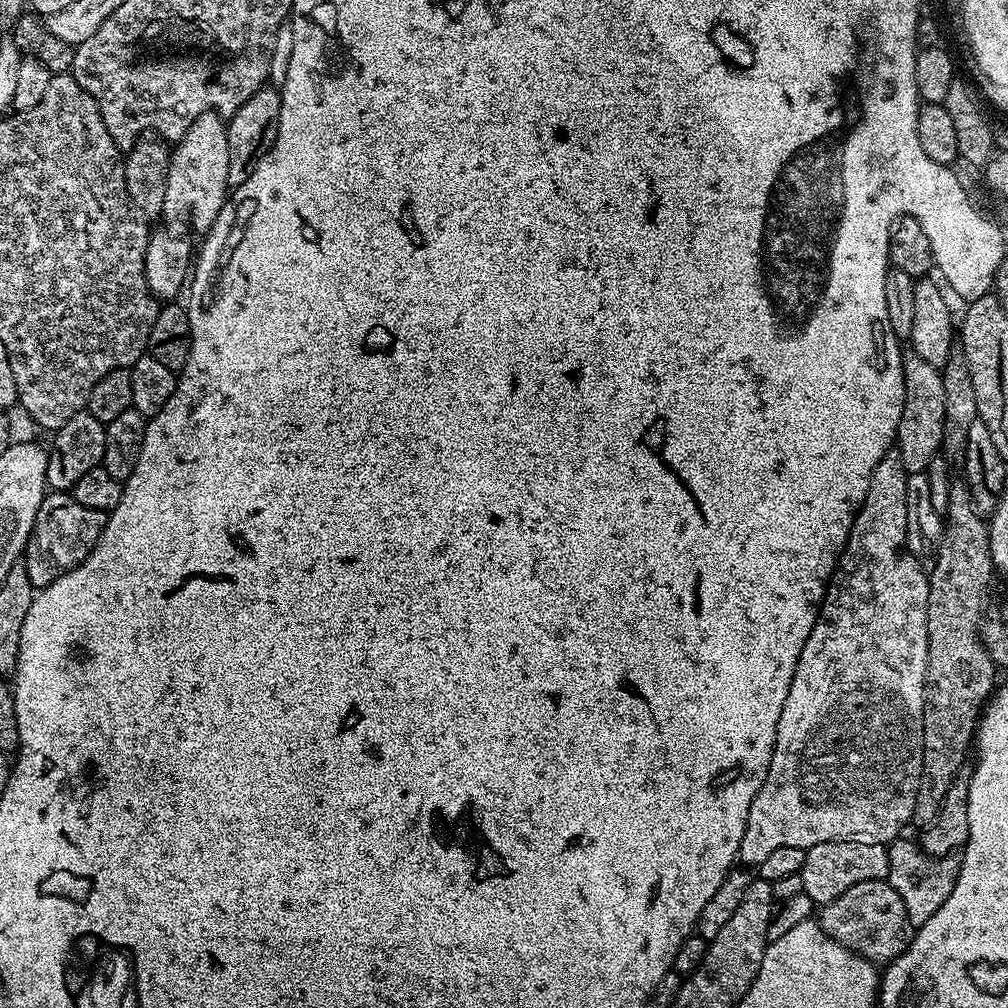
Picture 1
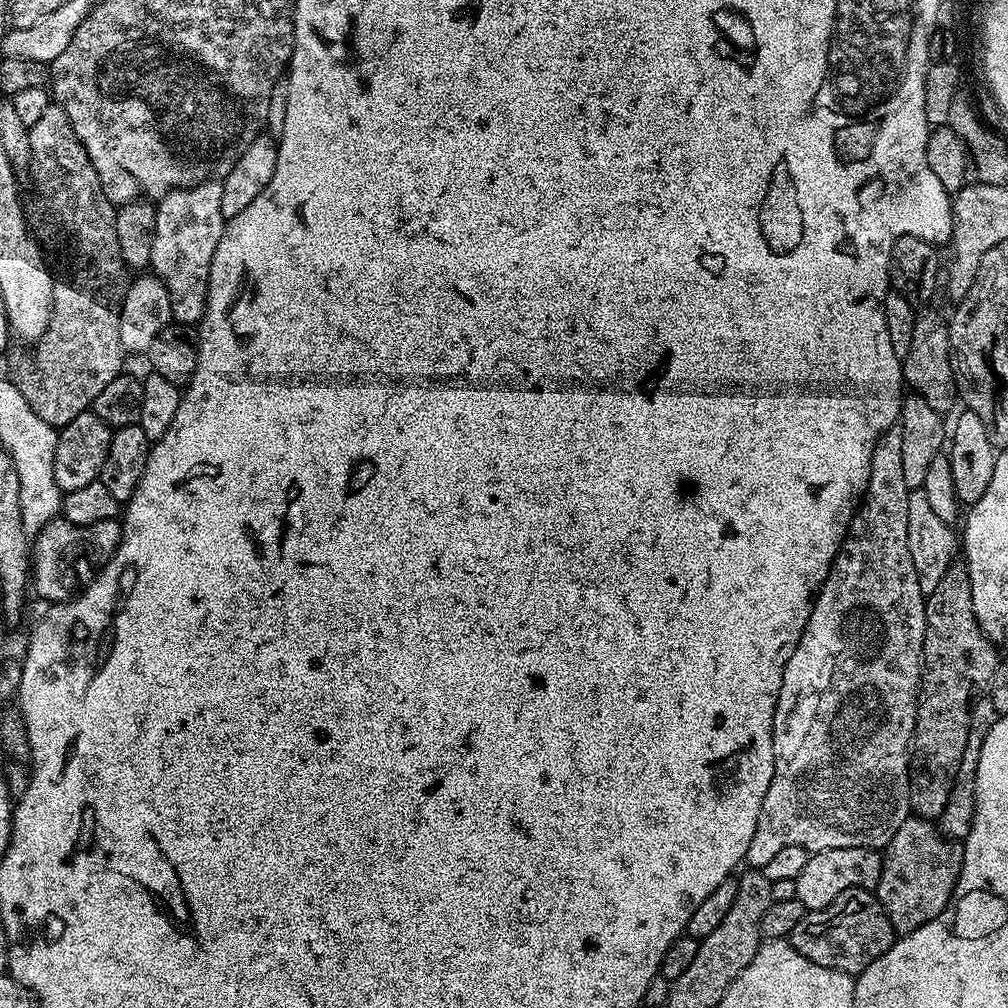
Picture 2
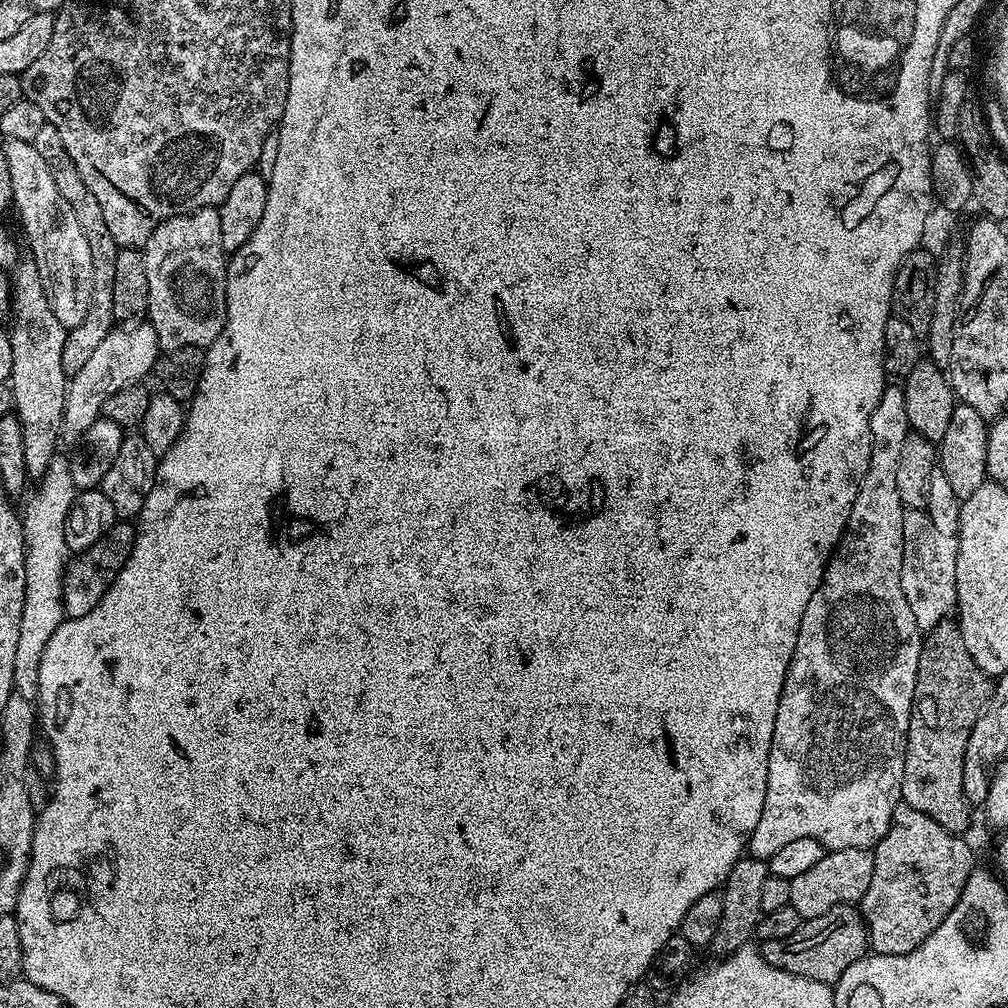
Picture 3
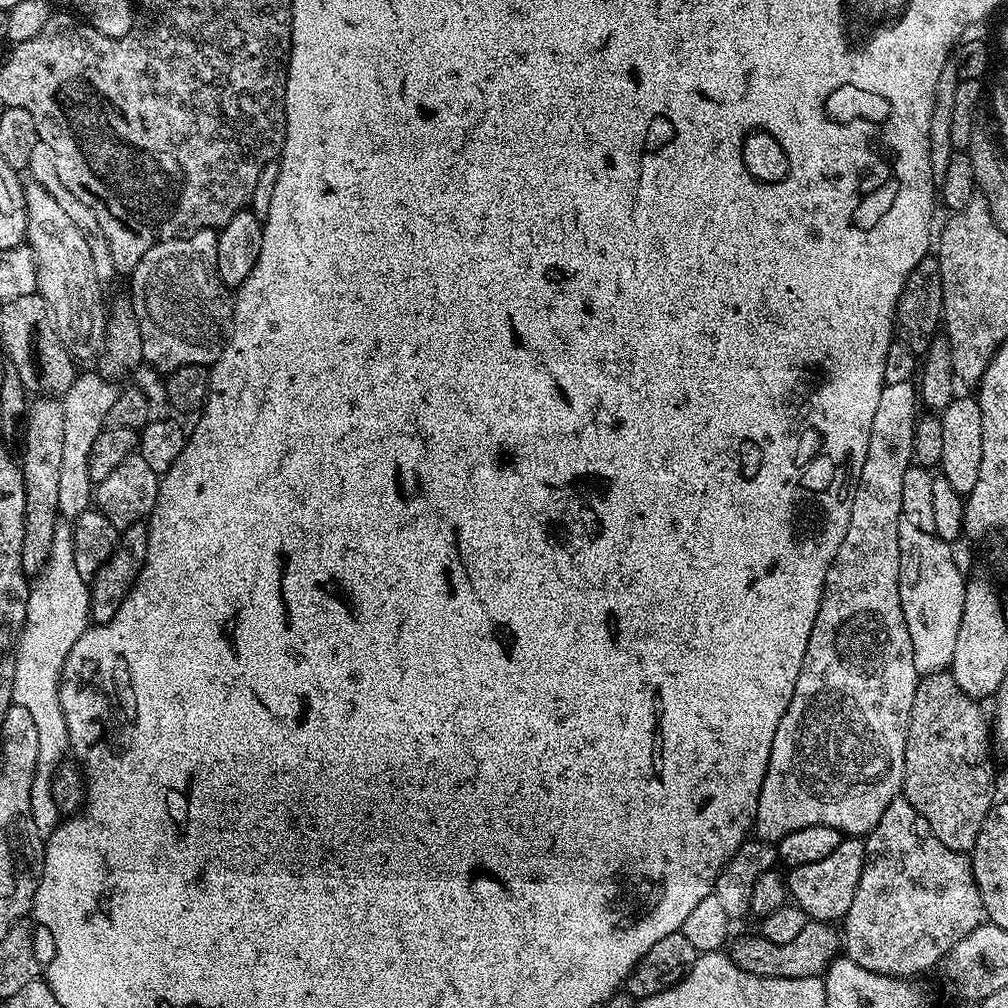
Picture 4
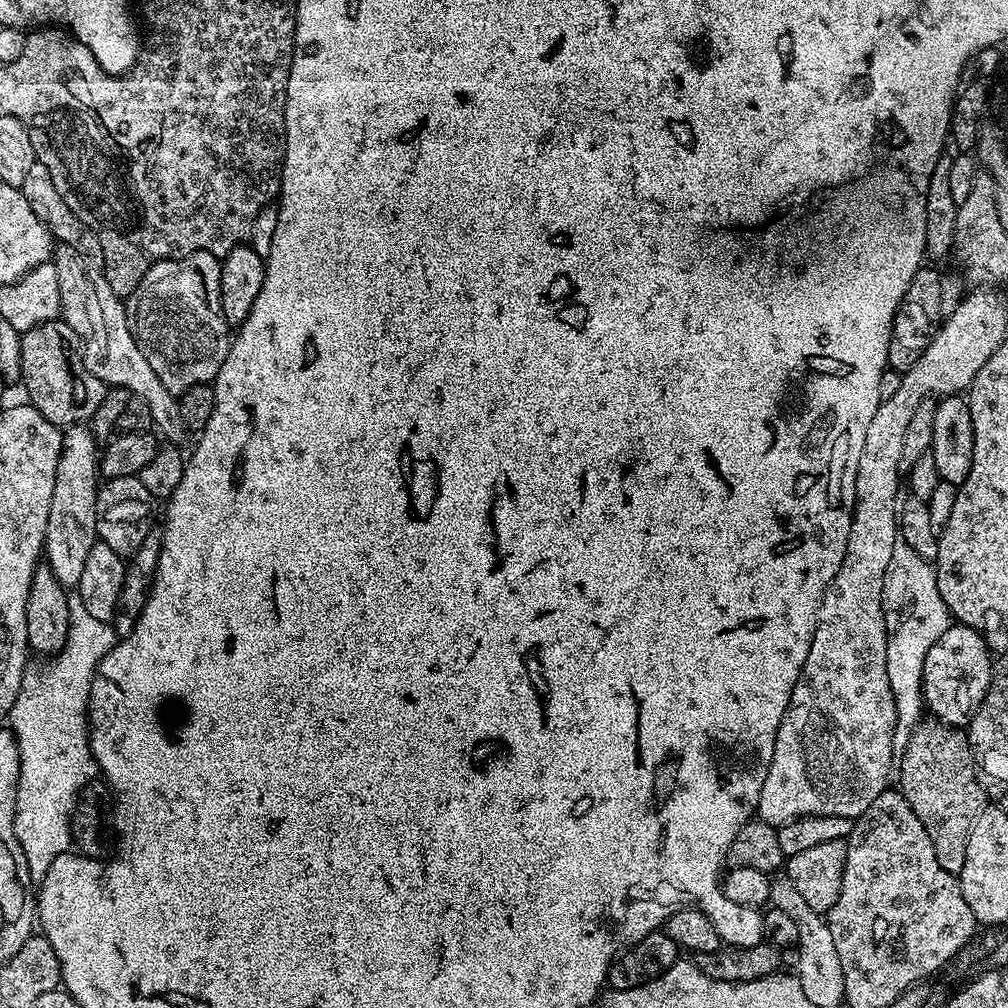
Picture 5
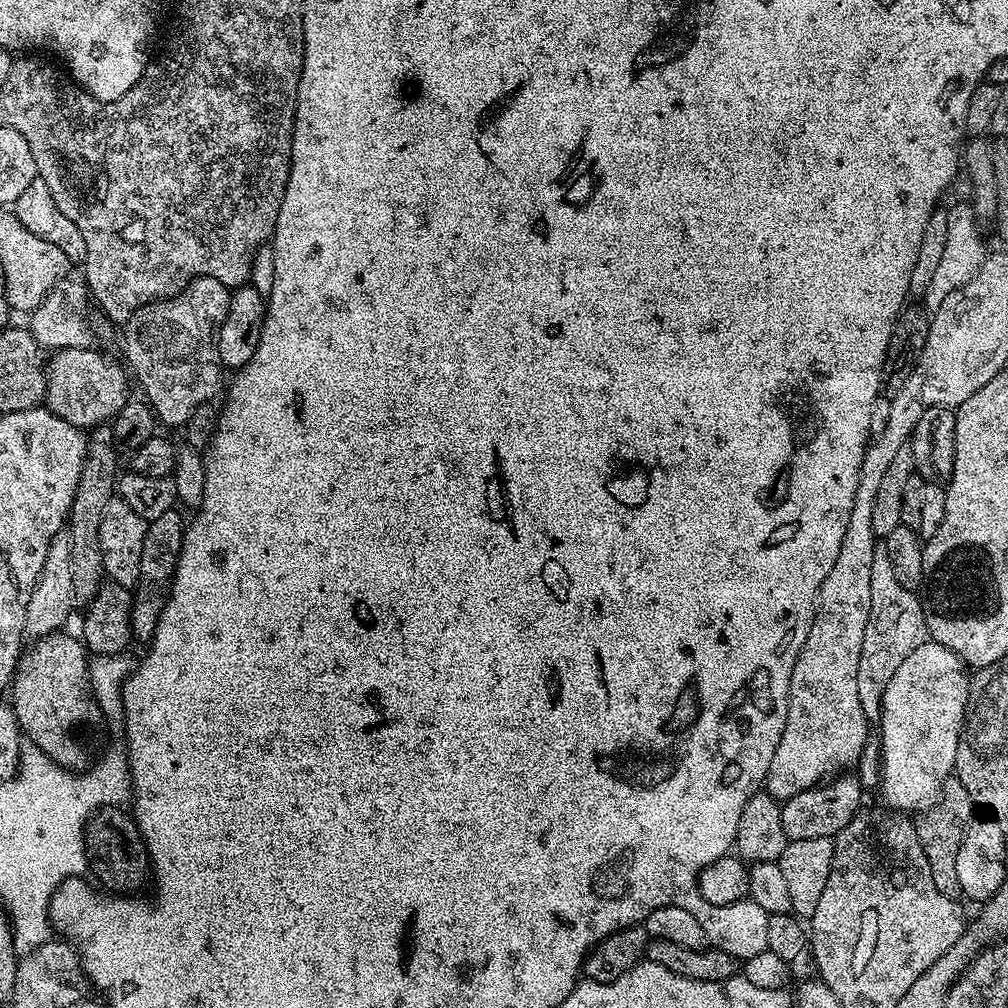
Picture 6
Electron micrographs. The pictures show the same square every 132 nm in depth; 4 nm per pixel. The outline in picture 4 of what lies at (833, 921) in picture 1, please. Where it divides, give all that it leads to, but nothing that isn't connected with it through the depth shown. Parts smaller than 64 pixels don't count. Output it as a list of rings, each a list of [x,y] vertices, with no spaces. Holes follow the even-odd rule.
[[[810,922],[790,942],[770,942],[770,938],[759,934],[740,936],[737,940],[735,937],[730,944],[730,955],[737,966],[755,976],[770,978],[820,976],[838,952],[838,932],[832,928],[835,927],[828,922]]]

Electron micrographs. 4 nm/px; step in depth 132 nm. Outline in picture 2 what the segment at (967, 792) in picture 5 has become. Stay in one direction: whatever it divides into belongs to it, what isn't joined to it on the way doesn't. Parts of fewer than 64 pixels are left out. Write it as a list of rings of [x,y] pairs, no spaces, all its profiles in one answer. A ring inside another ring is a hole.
[[[953,563],[936,589],[927,593],[924,609],[926,610],[924,659],[920,673],[920,691],[916,702],[916,729],[912,731],[910,749],[910,802],[912,812],[917,817],[935,821],[942,814],[942,810],[946,810],[946,802],[950,798],[950,790],[956,781],[962,754],[966,750],[974,703],[972,688],[984,690],[991,685],[998,667],[998,655],[996,656],[998,648],[980,629],[972,601],[968,569],[963,563]]]

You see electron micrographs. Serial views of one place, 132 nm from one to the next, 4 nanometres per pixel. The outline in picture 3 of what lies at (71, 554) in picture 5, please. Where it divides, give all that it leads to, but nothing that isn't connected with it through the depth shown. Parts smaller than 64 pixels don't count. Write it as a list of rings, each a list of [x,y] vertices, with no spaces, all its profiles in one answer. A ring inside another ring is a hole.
[[[133,318],[117,323],[95,347],[94,354],[86,364],[70,376],[68,397],[64,400],[63,443],[68,443],[68,446],[79,444],[82,434],[86,434],[86,430],[90,430],[90,426],[101,419],[106,398],[110,398],[110,394],[118,394],[118,390],[126,386],[141,383],[145,379],[143,376],[155,369],[161,355],[162,349],[154,334],[154,326],[147,319]]]

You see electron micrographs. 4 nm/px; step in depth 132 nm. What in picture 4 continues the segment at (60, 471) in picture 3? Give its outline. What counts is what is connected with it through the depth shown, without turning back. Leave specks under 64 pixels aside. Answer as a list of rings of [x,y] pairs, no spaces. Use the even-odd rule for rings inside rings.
[[[68,522],[57,524],[54,530],[54,546],[50,546],[50,558],[35,577],[26,602],[24,629],[16,641],[12,703],[30,710],[38,718],[62,717],[60,705],[60,675],[66,658],[78,638],[90,627],[90,602],[92,594],[89,581],[78,574],[74,563],[72,527]]]

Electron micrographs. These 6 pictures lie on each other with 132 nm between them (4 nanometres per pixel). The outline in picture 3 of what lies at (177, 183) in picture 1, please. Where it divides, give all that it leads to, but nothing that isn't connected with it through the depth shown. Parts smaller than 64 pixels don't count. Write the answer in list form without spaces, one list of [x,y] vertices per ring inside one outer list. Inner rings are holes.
[[[215,207],[199,208],[196,212],[187,212],[185,216],[175,216],[166,222],[162,222],[154,230],[154,234],[150,234],[150,238],[142,245],[144,261],[146,262],[146,283],[150,285],[148,291],[148,306],[146,309],[146,319],[148,323],[154,326],[154,334],[161,349],[164,352],[177,352],[183,348],[198,348],[207,350],[212,343],[218,338],[218,334],[222,334],[224,323],[226,322],[226,253],[222,246],[222,222],[220,221],[220,213]]]

